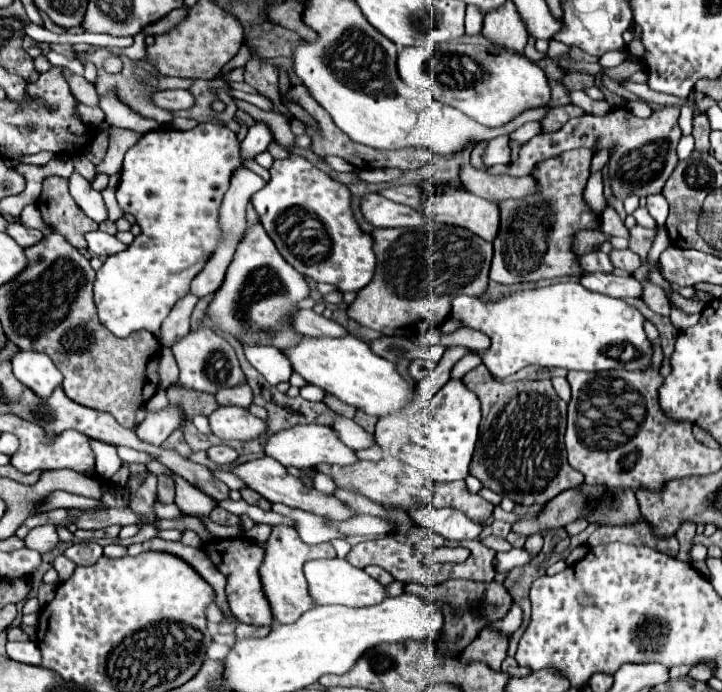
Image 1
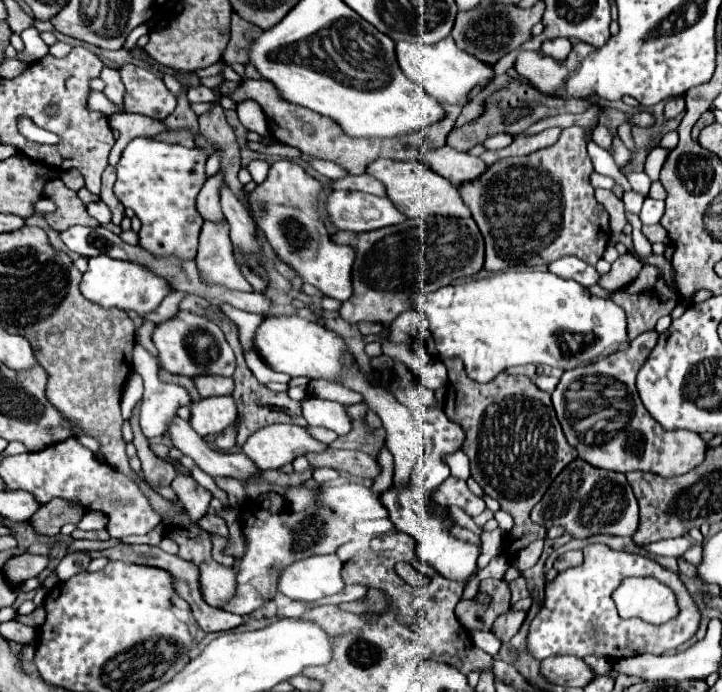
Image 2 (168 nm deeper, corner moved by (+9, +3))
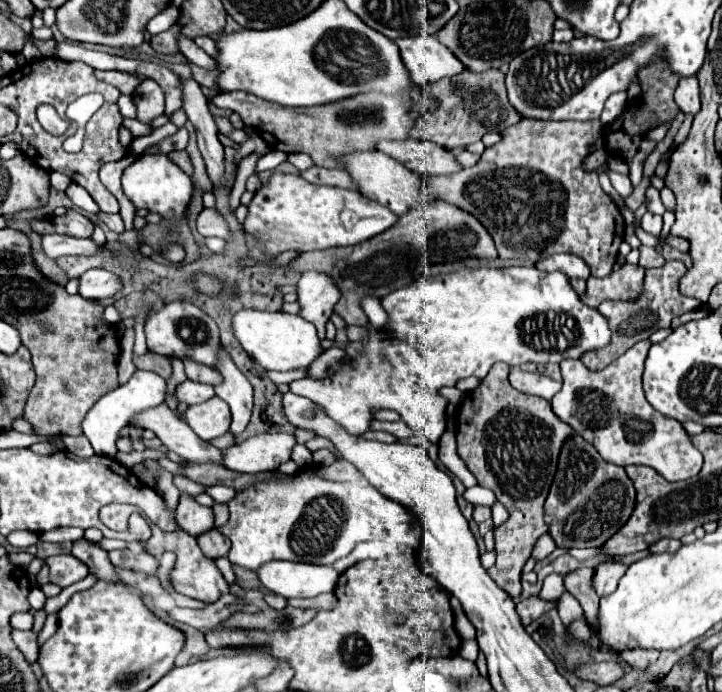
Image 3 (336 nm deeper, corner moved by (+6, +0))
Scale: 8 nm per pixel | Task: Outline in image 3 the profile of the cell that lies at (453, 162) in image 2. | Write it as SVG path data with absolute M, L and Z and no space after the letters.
M407 138L401 142L399 140L381 140L377 142L375 148L395 158L405 168L417 174L451 174L451 172L461 170L455 156L449 150L433 142L415 140L415 138Z

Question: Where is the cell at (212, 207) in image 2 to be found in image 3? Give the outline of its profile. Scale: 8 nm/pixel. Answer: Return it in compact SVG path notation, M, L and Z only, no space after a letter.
M203 208L197 216L197 230L201 236L219 236L223 240L229 240L229 228L227 222L223 220L223 216L213 208Z

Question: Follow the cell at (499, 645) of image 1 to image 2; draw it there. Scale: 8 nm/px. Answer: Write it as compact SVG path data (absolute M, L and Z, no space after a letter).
M508 611L508 613L500 615L500 617L494 621L492 633L494 633L502 643L506 643L506 641L510 641L510 639L516 635L516 631L520 629L524 617L526 617L526 611Z

